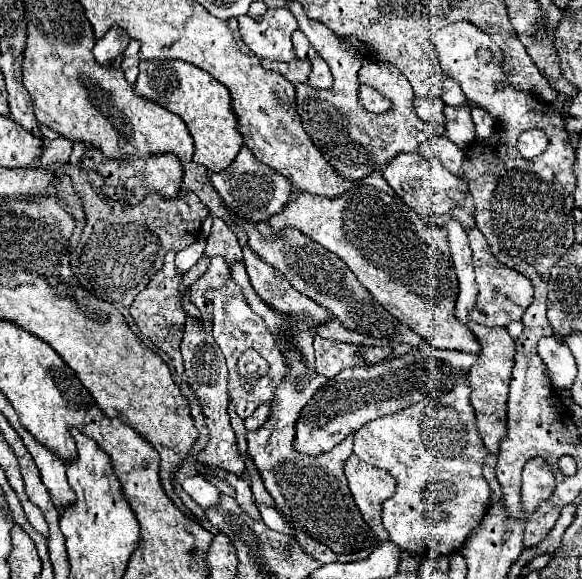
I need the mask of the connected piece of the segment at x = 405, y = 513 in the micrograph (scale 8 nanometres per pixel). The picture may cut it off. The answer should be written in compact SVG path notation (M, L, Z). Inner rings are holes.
M469 382L457 384L447 396L421 400L419 404L371 420L361 430L355 432L353 452L363 458L363 462L387 470L397 478L397 492L383 502L383 526L389 532L391 542L401 550L415 556L429 556L429 552L449 556L457 552L471 532L481 524L489 506L491 506L491 488L483 478L483 460L489 454L483 446L477 426L475 412L469 402Z

